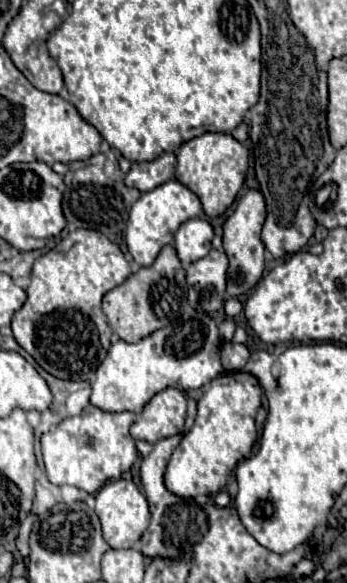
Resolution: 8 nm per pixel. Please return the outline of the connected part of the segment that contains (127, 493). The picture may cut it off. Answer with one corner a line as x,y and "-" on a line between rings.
119,479
113,483
103,485
95,495
95,513
101,519
103,525
103,539
109,543
111,549
131,549
143,535
143,531
149,525
149,507
145,501
145,495
137,489
133,481

